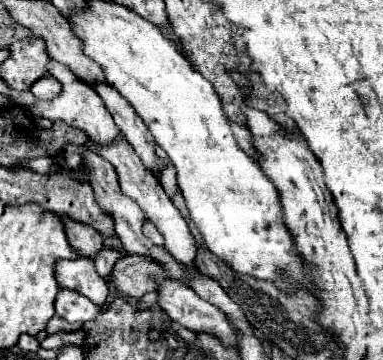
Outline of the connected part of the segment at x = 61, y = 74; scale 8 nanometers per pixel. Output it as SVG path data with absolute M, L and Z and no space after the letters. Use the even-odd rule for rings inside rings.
M54 59L48 61L48 71L50 71L50 75L54 75L54 77L60 81L62 93L54 99L46 101L44 105L34 105L34 107L30 109L30 113L32 113L34 117L46 117L46 119L52 119L52 121L58 121L58 119L60 119L60 121L66 121L68 125L86 131L90 139L94 139L94 141L98 141L98 143L102 143L102 145L112 143L112 141L116 139L116 135L118 135L118 127L116 127L116 123L112 121L112 115L106 111L106 105L104 105L104 101L98 97L98 93L96 93L92 87L88 87L88 83L78 81L78 77L74 77L74 75L70 73L70 69L66 69L64 65L60 65L60 63L54 61Z

